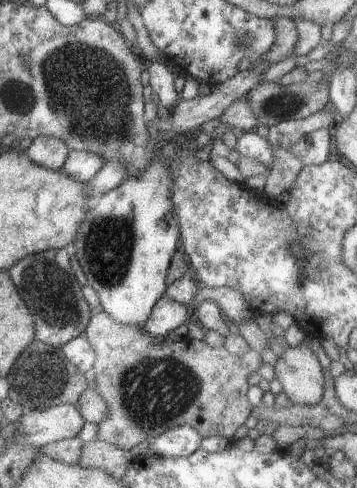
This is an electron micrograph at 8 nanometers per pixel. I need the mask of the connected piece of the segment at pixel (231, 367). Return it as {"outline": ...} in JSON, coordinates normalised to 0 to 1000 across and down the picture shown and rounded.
{"outline":[[[269,637],[252,645],[235,674],[249,707],[261,711],[266,740],[246,754],[263,799],[300,830],[300,850],[272,871],[272,902],[300,904],[322,916],[361,924],[367,916],[440,895],[479,875],[529,871],[566,898],[613,891],[641,900],[681,871],[703,838],[689,816],[692,773],[737,746],[717,719],[697,713],[681,727],[641,723],[627,711],[594,713],[563,697],[510,693],[482,699],[471,689],[429,691],[398,670],[345,666],[317,658],[300,641]]]}

